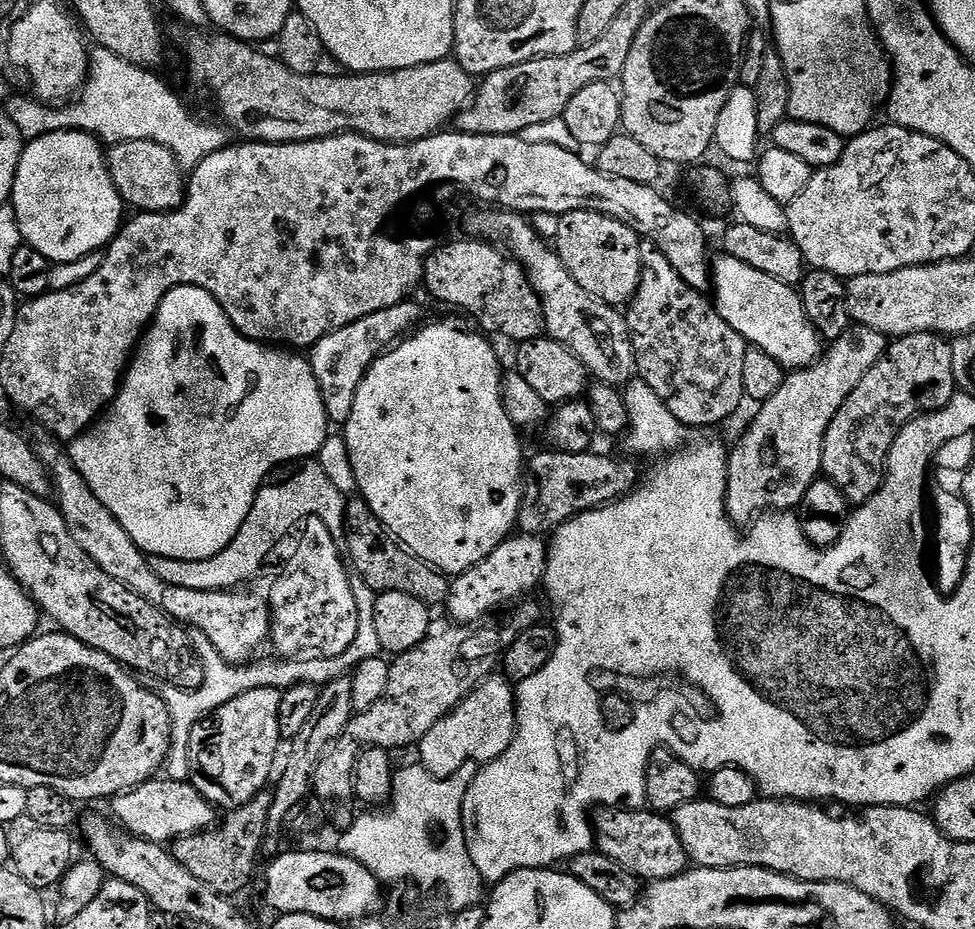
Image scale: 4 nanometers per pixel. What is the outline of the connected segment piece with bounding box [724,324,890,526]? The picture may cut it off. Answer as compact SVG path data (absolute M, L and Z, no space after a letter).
M856 324L849 326L837 340L827 345L826 351L819 360L809 368L797 368L789 371L784 377L778 394L759 405L752 425L744 432L744 437L728 454L728 493L726 494L726 510L732 523L737 526L751 525L761 514L784 514L789 510L799 509L806 490L821 475L822 446L826 438L826 430L830 422L834 422L834 414L854 394L854 386L870 374L870 370L887 352L890 340L878 330L870 330L866 326Z

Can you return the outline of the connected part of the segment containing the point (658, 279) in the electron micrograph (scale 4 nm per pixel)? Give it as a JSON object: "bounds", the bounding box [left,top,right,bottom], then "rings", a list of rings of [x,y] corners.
{"bounds":[626,243,749,429],"rings":[[[641,243],[640,266],[640,285],[626,308],[628,333],[632,339],[639,379],[648,384],[650,390],[662,398],[670,414],[689,429],[730,419],[739,410],[740,403],[746,400],[742,386],[742,358],[746,358],[749,345],[720,316],[715,303],[705,293],[695,292],[680,277],[667,254],[655,244]]]}

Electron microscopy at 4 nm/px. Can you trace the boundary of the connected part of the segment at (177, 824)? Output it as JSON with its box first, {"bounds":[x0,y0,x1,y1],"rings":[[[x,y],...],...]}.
{"bounds":[111,778,217,846],"rings":[[[153,778],[128,792],[121,792],[111,801],[111,815],[125,832],[131,832],[133,836],[155,844],[168,846],[182,836],[205,832],[217,823],[217,809],[206,798],[202,798],[202,794],[198,794],[191,782],[171,778],[160,779]]]}

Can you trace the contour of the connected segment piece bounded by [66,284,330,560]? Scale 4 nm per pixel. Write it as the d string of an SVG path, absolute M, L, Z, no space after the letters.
M192 284L175 288L169 296L162 298L160 308L142 337L142 343L131 357L130 367L122 377L116 397L88 431L67 445L68 456L73 466L82 474L82 478L86 478L90 490L102 502L102 506L110 510L125 528L126 534L149 557L161 560L215 558L222 554L222 550L226 550L226 546L230 546L230 542L234 542L238 530L242 530L242 522L246 522L254 506L254 498L269 479L267 476L279 464L288 464L291 460L304 462L315 457L324 445L324 439L330 435L330 421L320 387L314 378L314 370L311 363L300 356L303 355L292 350L277 350L275 347L265 346L259 340L247 340L234 327L232 319L224 313L224 307L205 288L196 288Z

